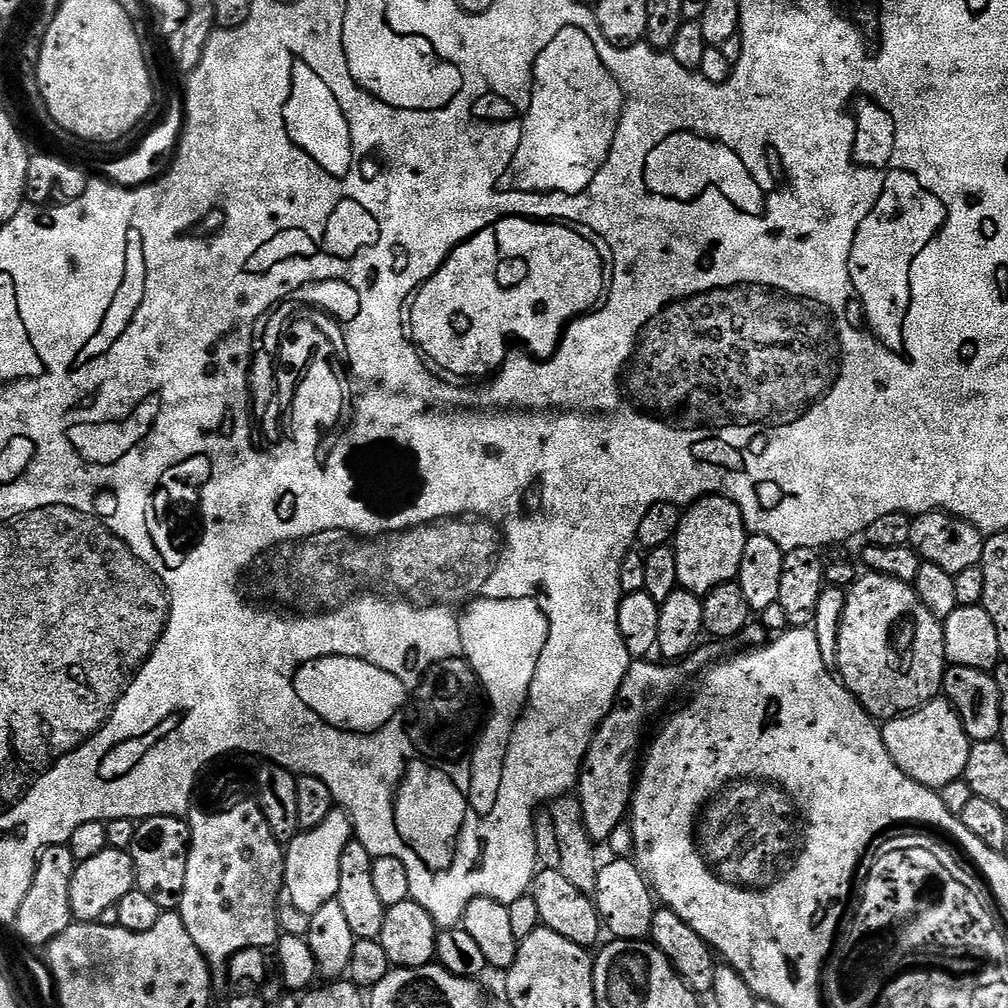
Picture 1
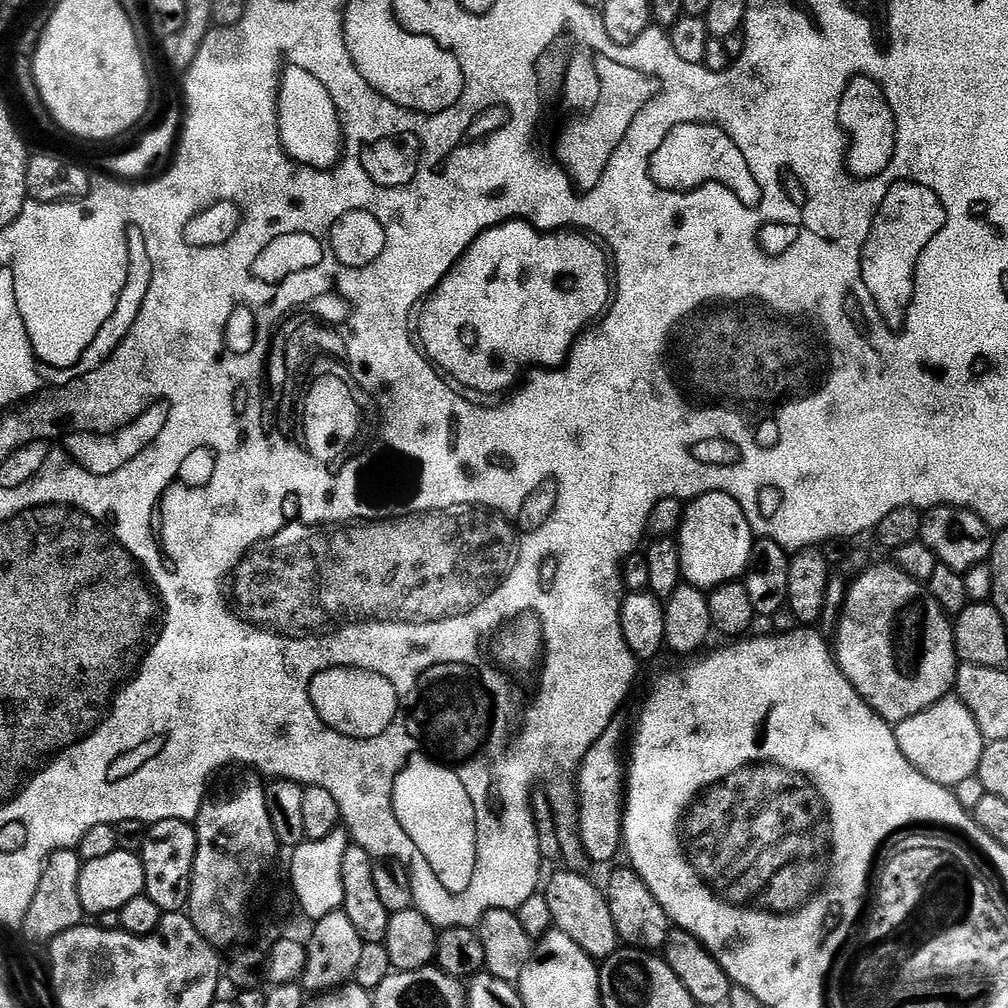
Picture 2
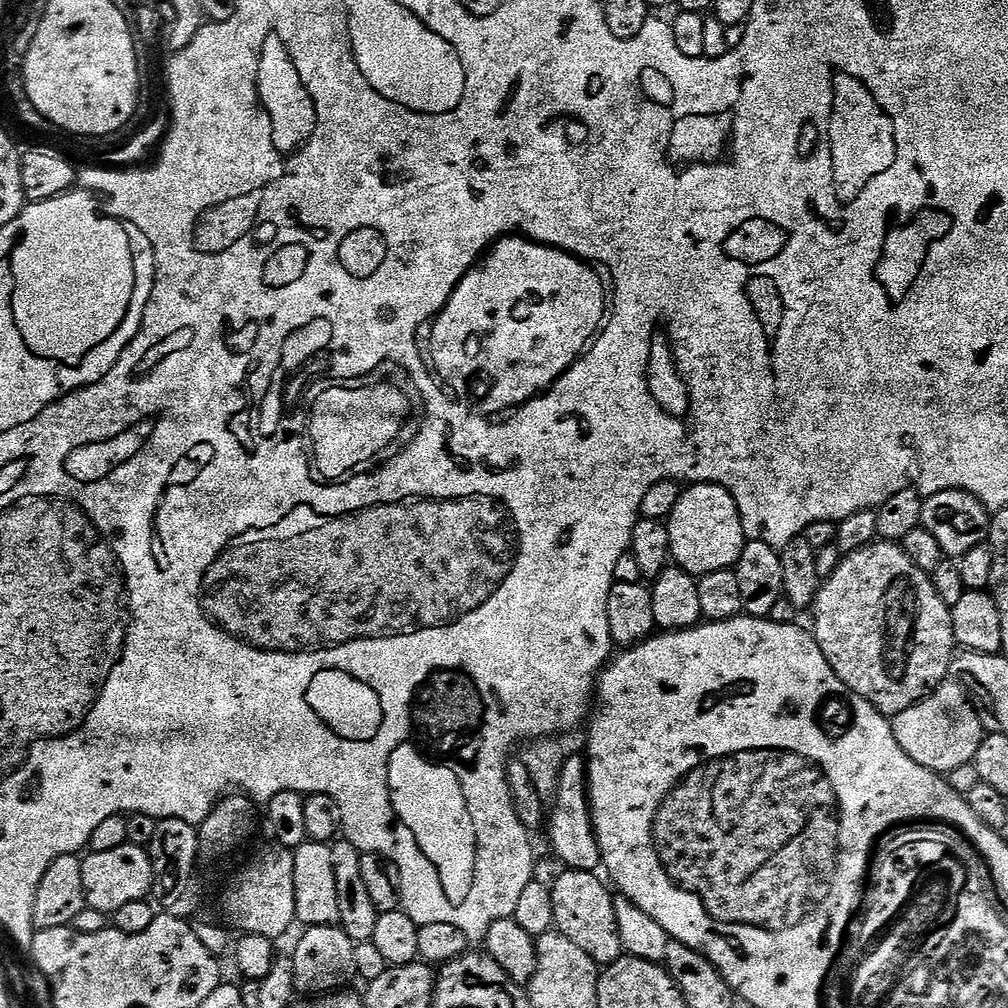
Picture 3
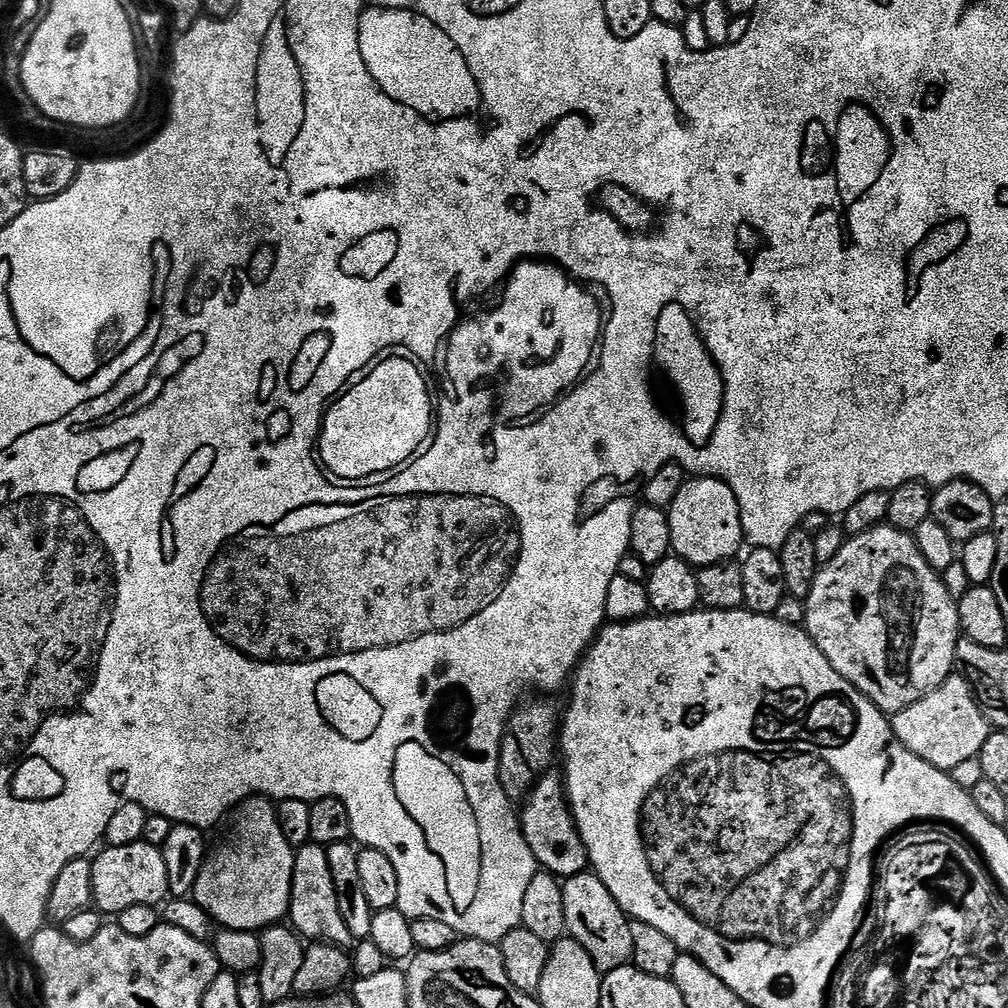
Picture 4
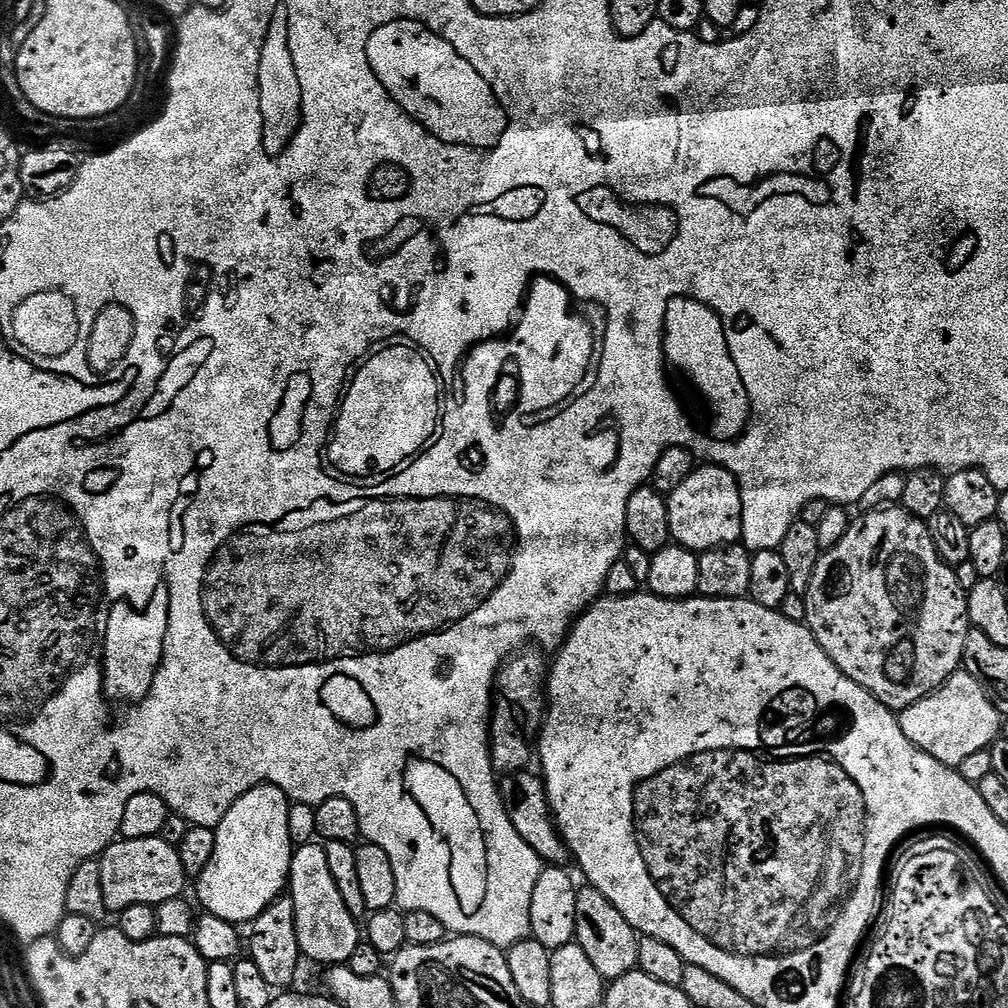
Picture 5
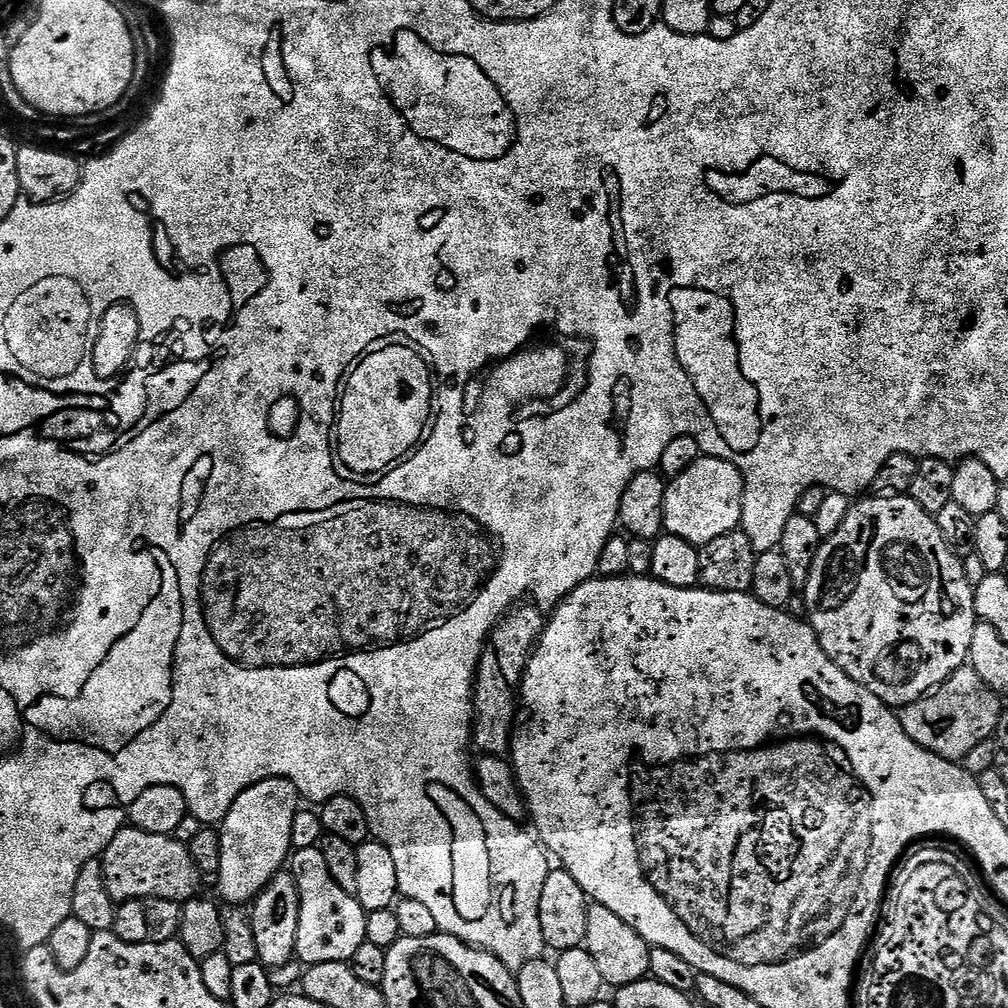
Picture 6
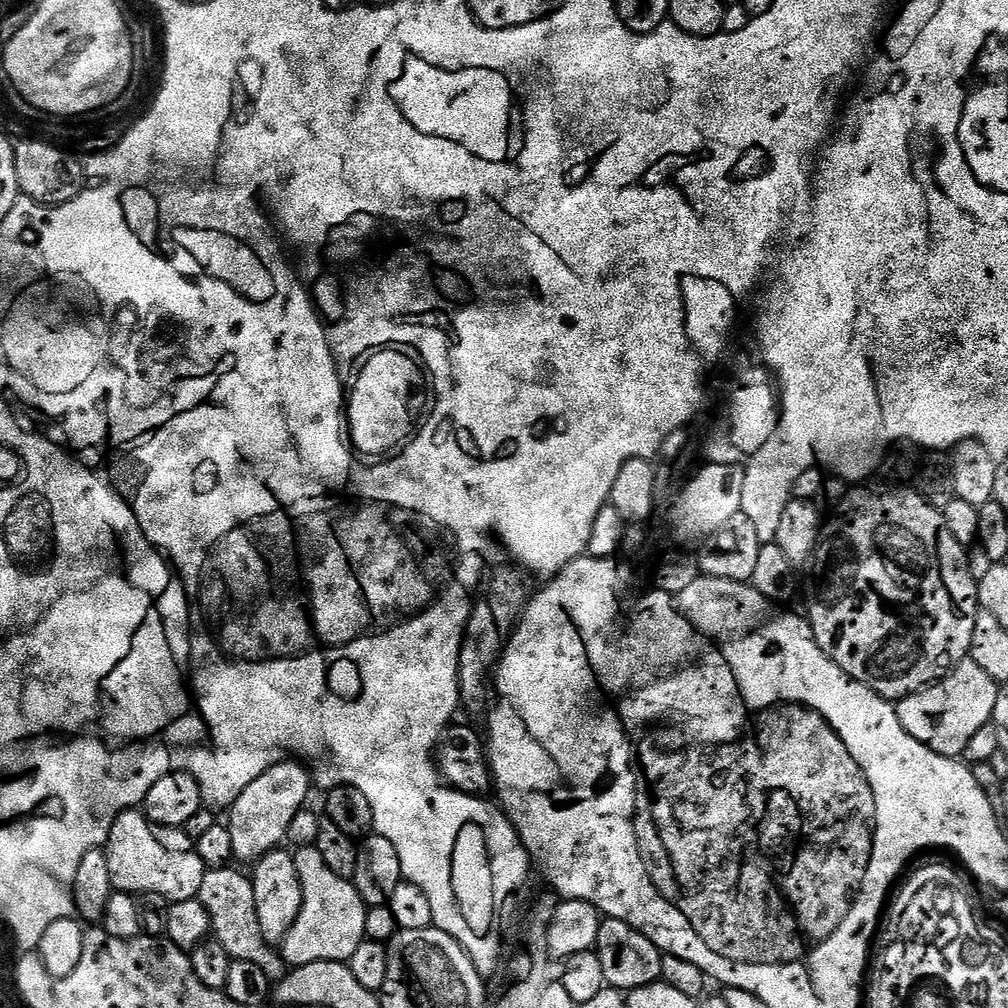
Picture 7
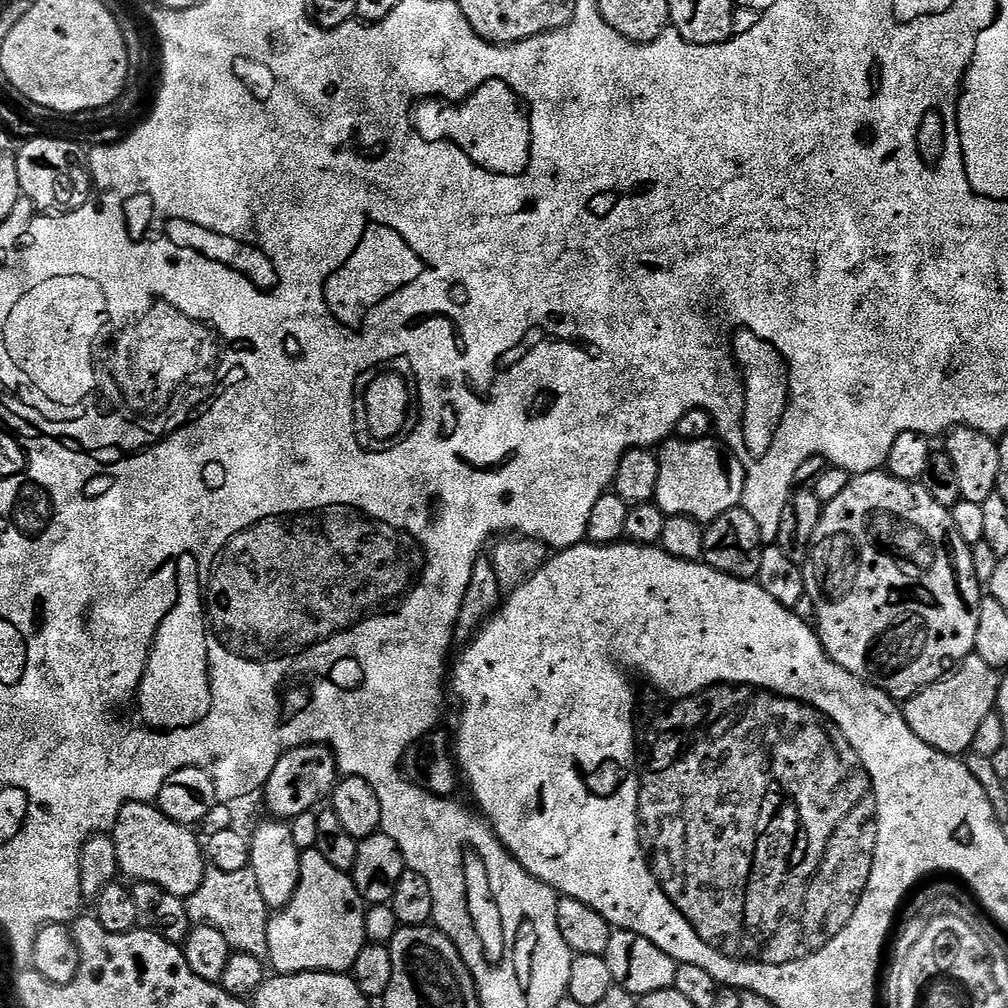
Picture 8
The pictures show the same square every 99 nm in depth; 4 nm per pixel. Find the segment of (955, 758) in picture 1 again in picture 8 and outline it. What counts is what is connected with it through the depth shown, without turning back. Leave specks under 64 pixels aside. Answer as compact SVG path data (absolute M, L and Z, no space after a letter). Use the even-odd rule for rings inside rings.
M974 654L968 656L944 679L903 701L902 715L908 724L909 732L922 738L922 742L926 742L934 750L944 752L948 756L959 757L967 753L974 742L978 725L995 709L1000 678L1001 673L986 666L982 658Z

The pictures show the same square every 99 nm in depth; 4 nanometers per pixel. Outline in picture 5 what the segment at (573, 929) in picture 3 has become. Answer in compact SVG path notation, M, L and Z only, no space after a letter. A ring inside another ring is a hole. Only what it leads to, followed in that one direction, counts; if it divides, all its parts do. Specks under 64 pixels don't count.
M584 886L576 894L575 943L586 950L586 958L594 962L594 970L602 974L606 982L622 978L622 974L636 968L638 933L618 914L616 907L602 893L591 886Z

